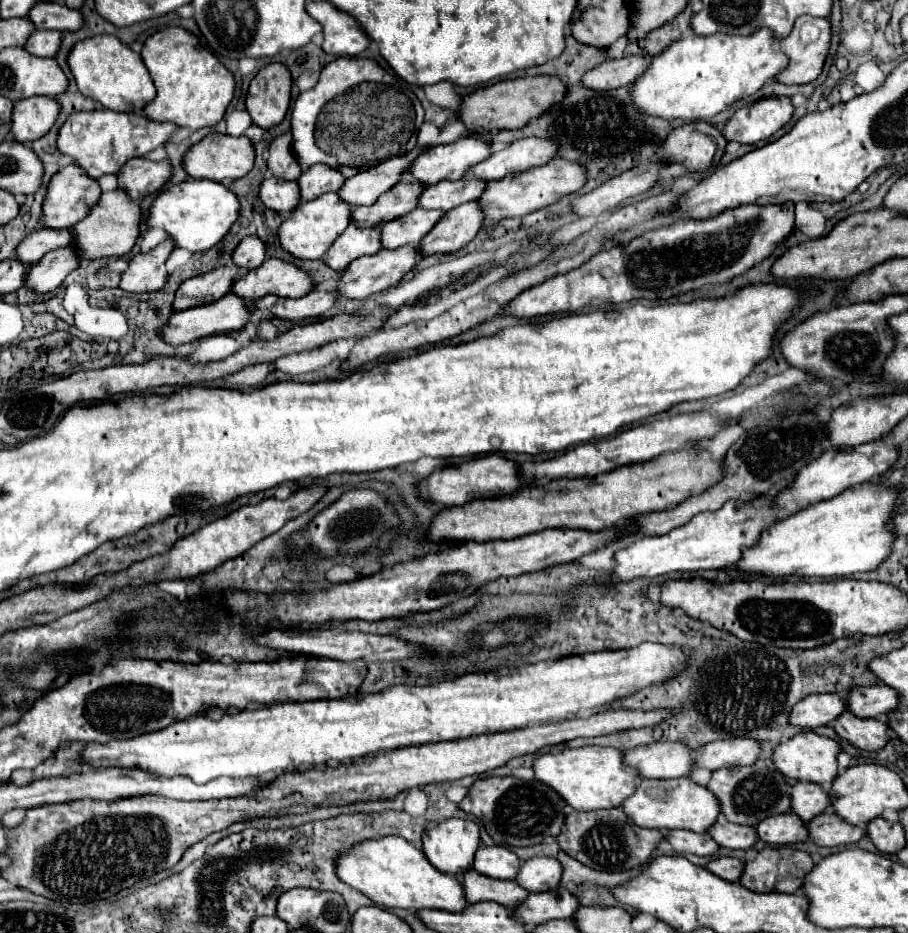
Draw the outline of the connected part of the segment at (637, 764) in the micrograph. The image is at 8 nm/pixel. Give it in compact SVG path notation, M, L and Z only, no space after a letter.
M652 743L624 751L624 763L634 767L640 779L686 777L692 759L692 751L684 743Z

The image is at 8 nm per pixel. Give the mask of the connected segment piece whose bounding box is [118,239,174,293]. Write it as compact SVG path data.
M166 239L152 251L134 255L128 261L126 271L122 273L118 287L128 293L148 293L148 291L162 289L168 279L168 271L164 263L172 253L172 249L174 249L172 243L168 243Z

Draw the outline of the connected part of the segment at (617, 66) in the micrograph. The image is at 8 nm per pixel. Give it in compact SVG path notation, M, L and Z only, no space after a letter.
M638 55L622 57L616 61L604 61L582 75L582 85L592 91L610 91L626 87L644 73L648 63L650 63L648 57L638 57Z

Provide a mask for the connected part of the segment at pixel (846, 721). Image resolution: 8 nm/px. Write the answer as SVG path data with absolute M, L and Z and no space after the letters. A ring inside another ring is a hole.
M844 711L834 723L834 731L864 751L880 751L888 741L888 725L878 719L854 719L850 711Z

